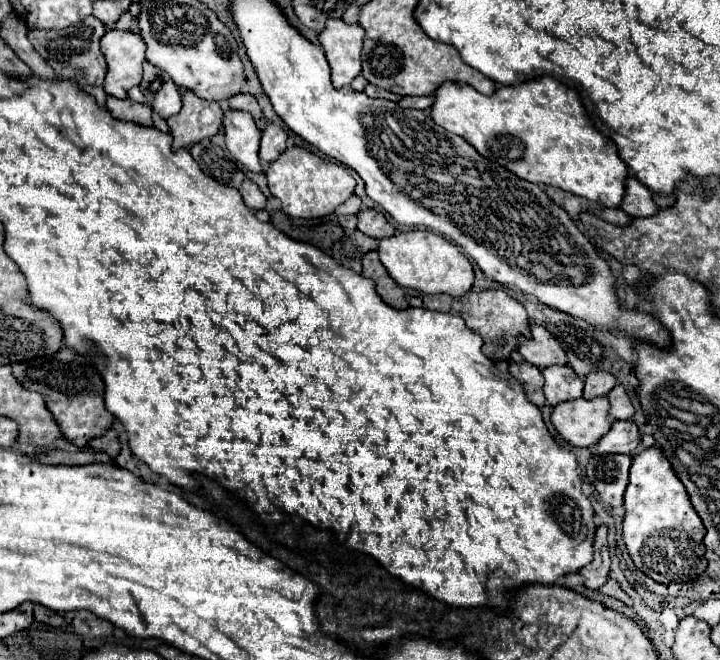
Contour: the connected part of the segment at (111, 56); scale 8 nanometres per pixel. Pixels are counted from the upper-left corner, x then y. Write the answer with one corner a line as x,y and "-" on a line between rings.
109,30
101,38
101,52
107,58
109,76
105,78
105,90
111,96
125,98
127,90
139,86
145,62
145,42
141,34

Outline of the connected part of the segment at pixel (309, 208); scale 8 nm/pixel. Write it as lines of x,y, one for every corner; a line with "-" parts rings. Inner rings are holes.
297,146
287,148
281,158
271,162
265,176
271,194
281,200
283,212
291,218
321,218
333,214
355,190
355,178
347,168

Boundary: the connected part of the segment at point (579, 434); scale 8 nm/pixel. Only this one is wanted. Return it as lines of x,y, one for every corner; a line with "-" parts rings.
605,396
561,402
551,410
551,424
571,446
593,446
611,428
607,404

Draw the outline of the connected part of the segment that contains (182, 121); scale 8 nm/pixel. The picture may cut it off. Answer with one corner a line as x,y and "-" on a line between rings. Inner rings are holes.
187,90
183,94
181,112
171,116
167,124
173,134
173,148
179,150
217,134
223,124
223,110
217,102
203,100

